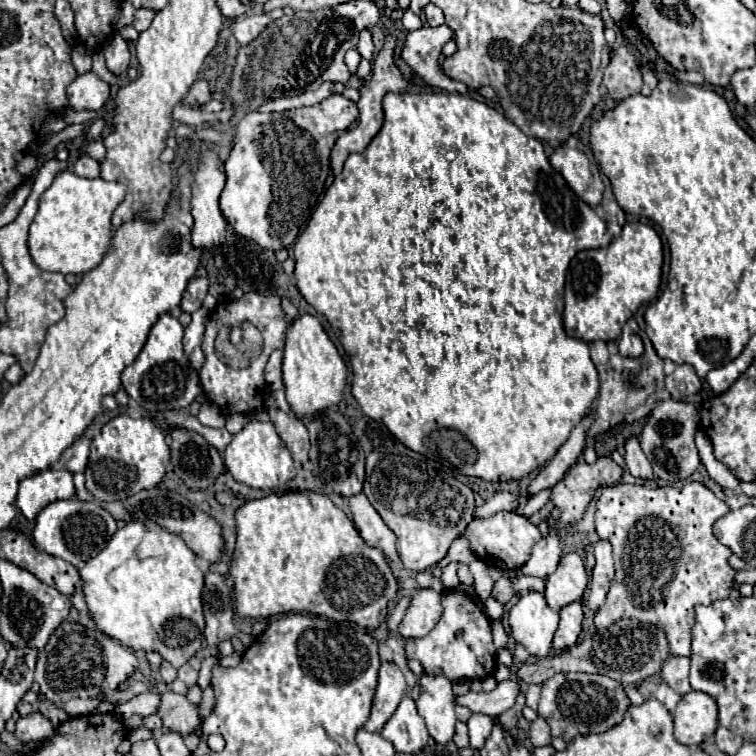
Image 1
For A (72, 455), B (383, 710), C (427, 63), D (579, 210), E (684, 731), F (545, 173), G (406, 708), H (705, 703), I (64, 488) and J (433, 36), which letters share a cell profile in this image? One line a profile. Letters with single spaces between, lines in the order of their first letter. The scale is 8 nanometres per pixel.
A
B
C J
D F
E H
G
I

